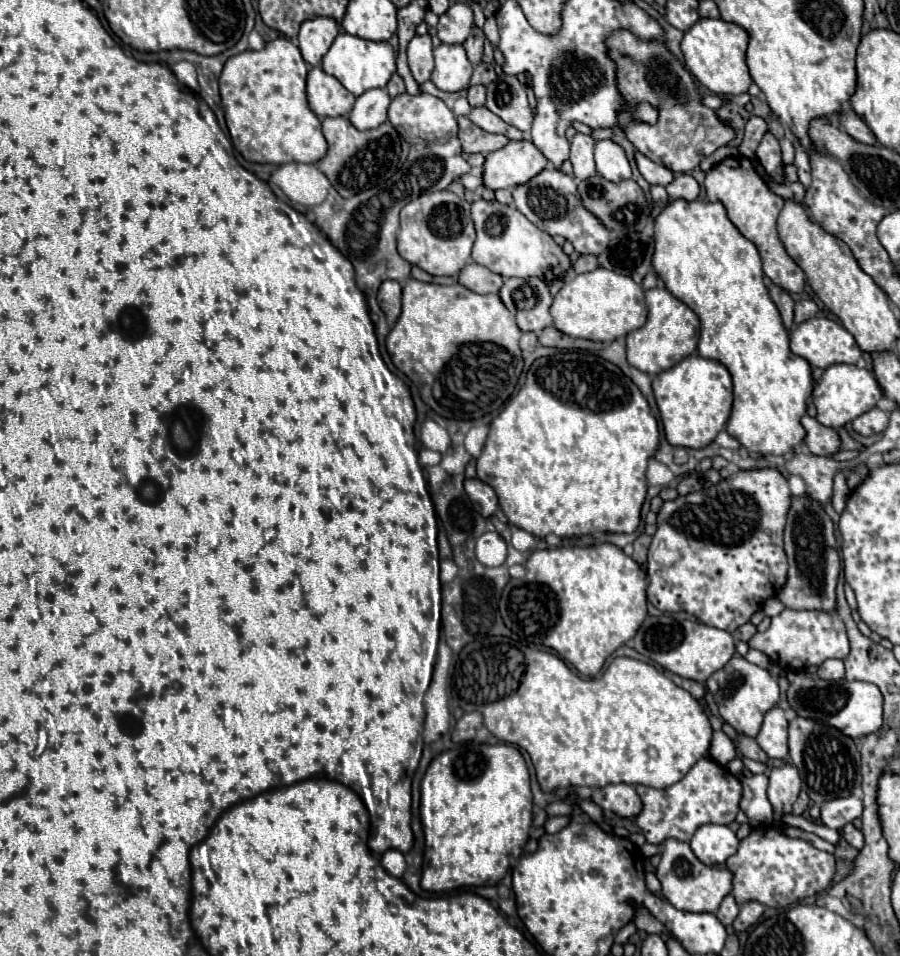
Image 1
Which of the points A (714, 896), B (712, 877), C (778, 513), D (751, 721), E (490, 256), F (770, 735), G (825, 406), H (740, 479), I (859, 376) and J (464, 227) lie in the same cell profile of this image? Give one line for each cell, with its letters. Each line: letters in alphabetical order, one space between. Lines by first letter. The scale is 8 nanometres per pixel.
A B
C H
D
E
F
G I
J

